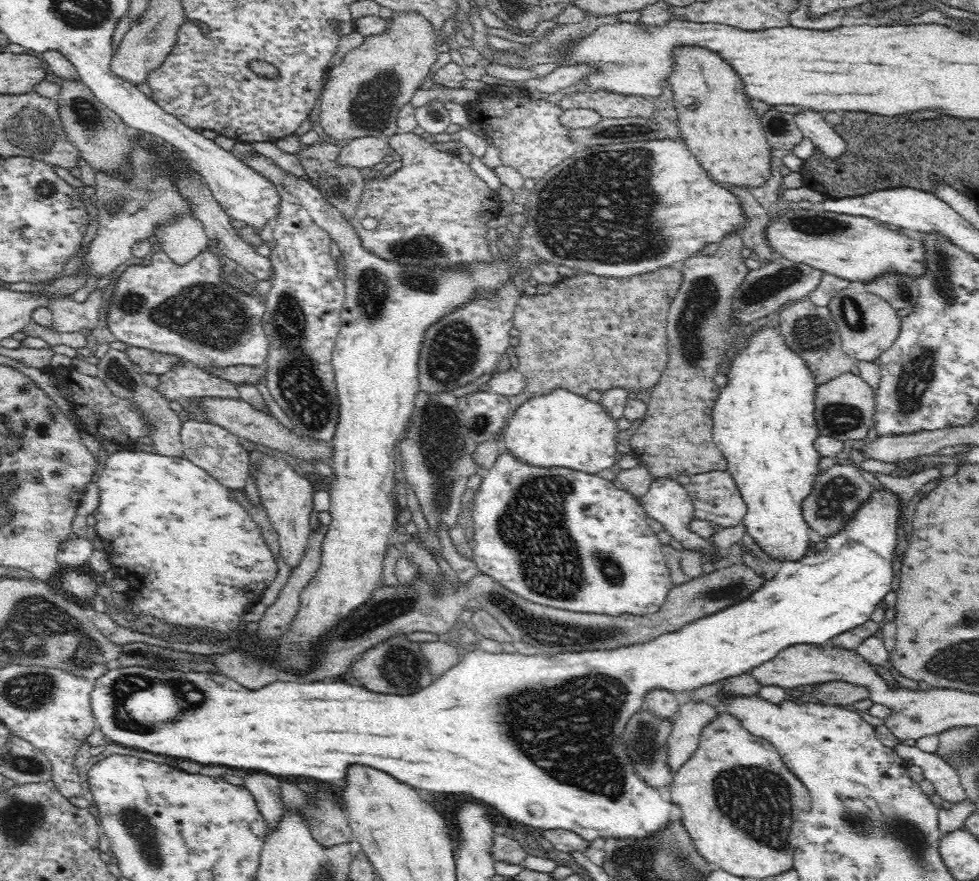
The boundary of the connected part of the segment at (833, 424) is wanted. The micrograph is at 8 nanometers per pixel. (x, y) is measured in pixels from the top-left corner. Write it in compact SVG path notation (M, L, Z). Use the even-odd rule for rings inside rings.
M838 372L828 380L815 385L812 398L812 415L817 432L833 436L838 440L862 440L867 438L869 429L873 426L874 391L860 376L851 372Z

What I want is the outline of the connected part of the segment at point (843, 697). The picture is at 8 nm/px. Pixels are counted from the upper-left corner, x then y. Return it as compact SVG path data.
M830 677L829 680L818 682L813 694L822 704L852 705L869 698L870 688L845 680L845 677Z

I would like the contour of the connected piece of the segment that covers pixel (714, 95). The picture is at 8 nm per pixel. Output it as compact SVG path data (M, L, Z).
M680 49L665 87L677 112L680 137L708 179L730 189L756 188L766 183L771 176L770 146L732 69L708 50Z

